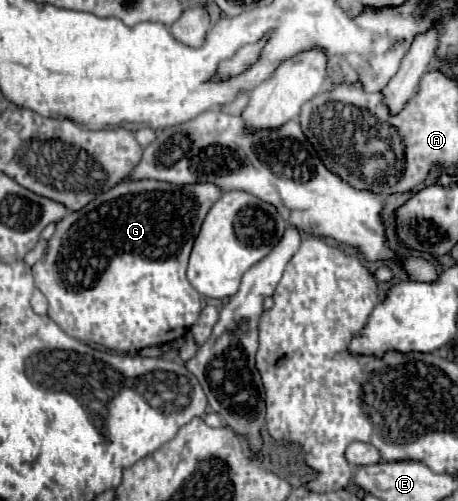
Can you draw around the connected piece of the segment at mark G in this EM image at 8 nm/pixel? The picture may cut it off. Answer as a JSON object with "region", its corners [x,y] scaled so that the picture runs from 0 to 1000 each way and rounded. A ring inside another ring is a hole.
{"region":[[[336,357],[266,361],[214,389],[175,421],[127,441],[96,513],[70,533],[79,573],[105,597],[105,633],[153,673],[214,685],[262,705],[301,705],[323,689],[354,689],[397,673],[432,637],[437,585],[406,557],[419,485],[454,417],[485,393],[485,377],[459,365],[376,369]]]}

